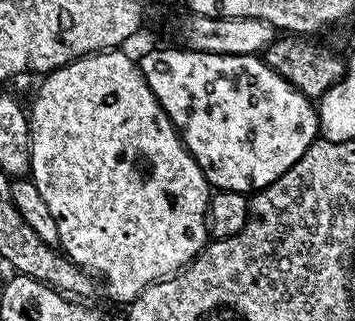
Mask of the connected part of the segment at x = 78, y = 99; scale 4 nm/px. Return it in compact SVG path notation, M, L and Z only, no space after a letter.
M125 51L90 53L88 57L78 57L63 68L53 70L38 87L33 109L31 105L28 114L31 131L31 180L35 187L39 187L39 195L43 195L47 202L47 207L55 218L55 227L59 227L60 248L73 264L86 270L94 269L109 284L109 293L115 300L132 303L140 297L145 286L184 269L205 248L211 186L199 163L195 163L195 159L186 151L180 133L174 129L171 119L157 102L153 89L147 87L138 62L134 58L132 61L127 54L121 52Z

